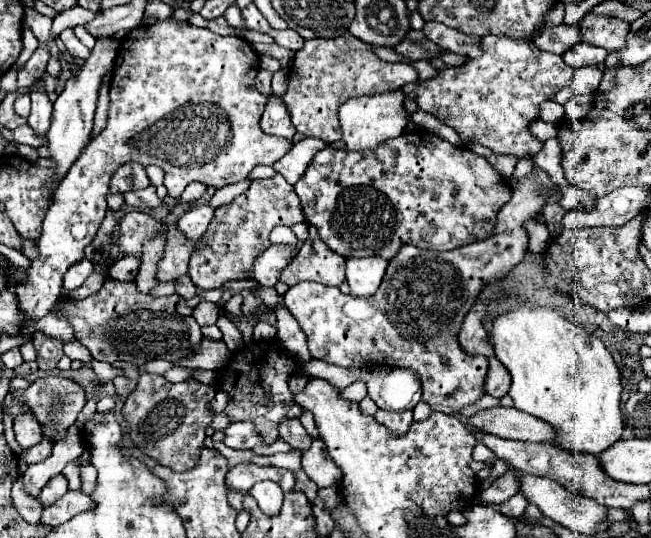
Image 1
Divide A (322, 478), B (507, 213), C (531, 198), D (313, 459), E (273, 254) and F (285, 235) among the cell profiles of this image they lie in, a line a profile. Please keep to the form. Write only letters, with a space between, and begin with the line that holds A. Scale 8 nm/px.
A D
B C
E
F

